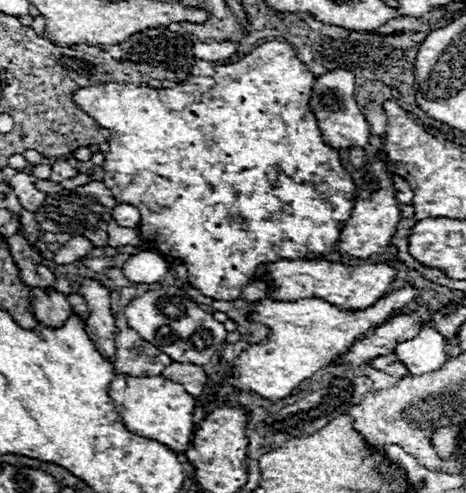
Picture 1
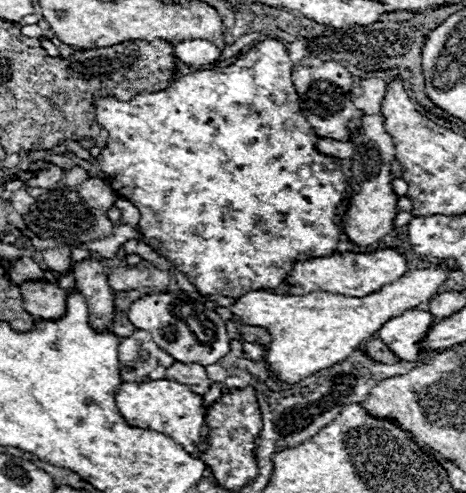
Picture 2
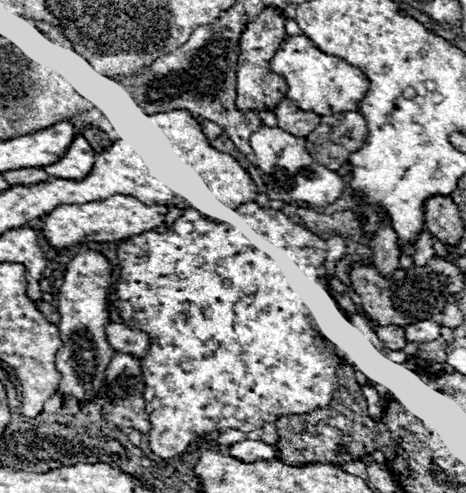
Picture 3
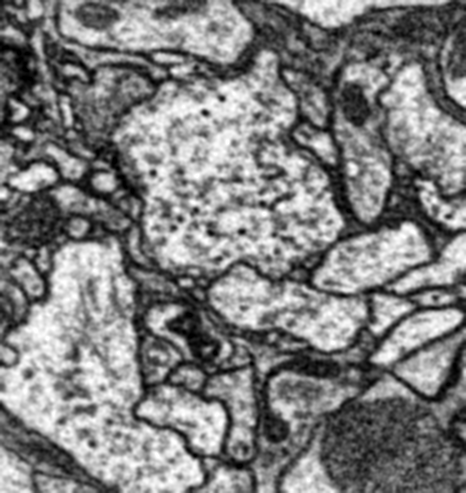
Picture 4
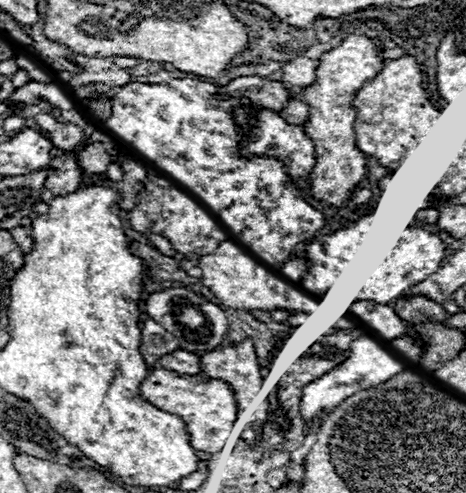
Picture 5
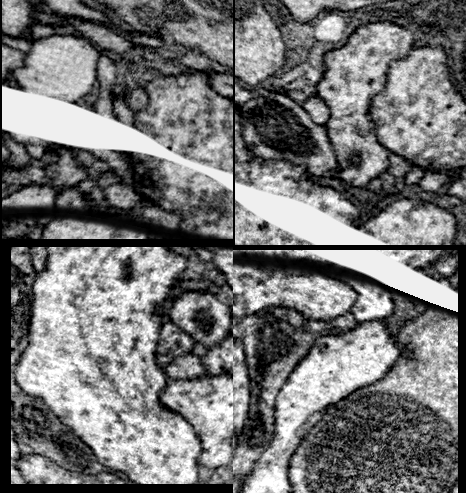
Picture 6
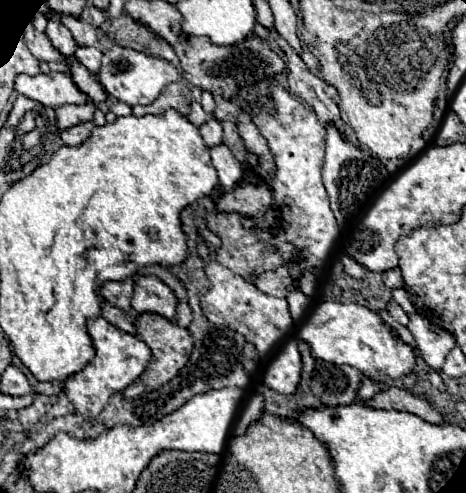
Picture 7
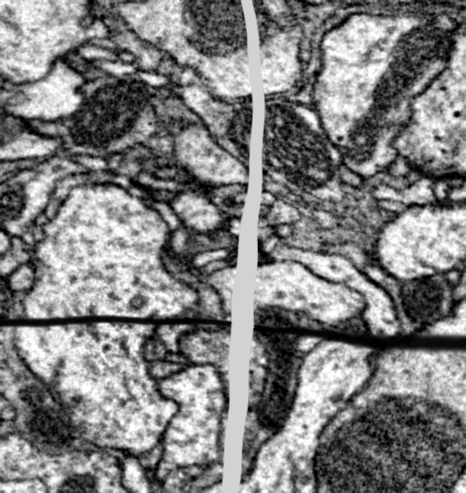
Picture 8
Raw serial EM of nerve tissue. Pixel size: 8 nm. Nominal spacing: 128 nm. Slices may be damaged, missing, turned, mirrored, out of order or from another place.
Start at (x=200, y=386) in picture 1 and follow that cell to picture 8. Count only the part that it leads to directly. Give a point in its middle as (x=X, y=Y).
(x=160, y=369)

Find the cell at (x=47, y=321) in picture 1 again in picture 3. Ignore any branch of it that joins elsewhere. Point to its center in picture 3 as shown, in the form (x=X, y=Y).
(x=441, y=217)

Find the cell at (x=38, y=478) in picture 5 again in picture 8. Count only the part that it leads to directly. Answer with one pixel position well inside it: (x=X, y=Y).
(x=86, y=491)

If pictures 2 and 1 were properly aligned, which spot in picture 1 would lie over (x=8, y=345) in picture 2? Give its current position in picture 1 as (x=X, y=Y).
(x=6, y=340)

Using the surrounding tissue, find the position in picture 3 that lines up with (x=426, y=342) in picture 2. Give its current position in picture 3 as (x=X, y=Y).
(x=46, y=136)

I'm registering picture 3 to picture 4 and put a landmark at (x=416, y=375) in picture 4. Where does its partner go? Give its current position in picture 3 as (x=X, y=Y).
(x=59, y=105)

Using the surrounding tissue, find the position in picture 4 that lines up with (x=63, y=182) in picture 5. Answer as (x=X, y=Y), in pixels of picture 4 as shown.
(x=74, y=206)

